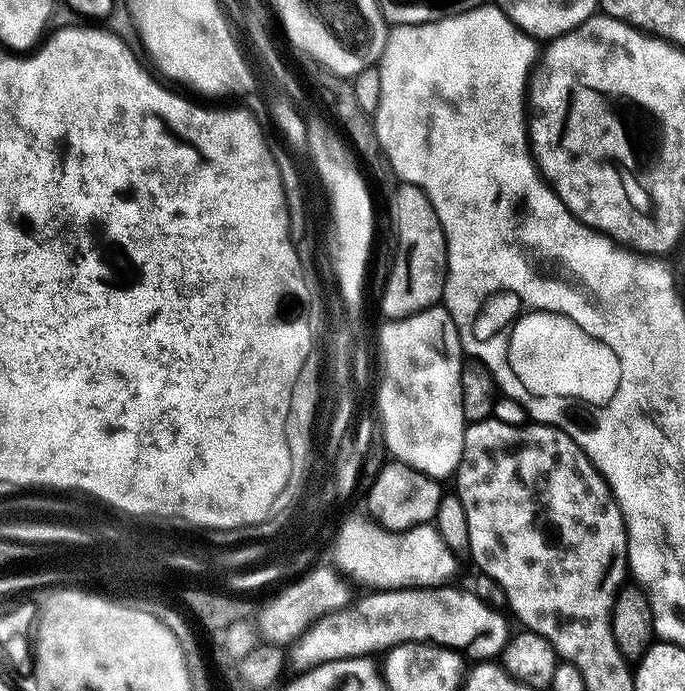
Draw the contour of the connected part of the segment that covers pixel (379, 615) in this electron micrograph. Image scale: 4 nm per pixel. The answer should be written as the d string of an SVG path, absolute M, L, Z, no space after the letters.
M441 585L438 588L390 588L387 590L372 590L361 600L353 599L347 608L339 612L331 612L318 618L291 645L292 664L297 673L310 672L320 664L332 664L336 660L354 660L368 658L371 652L387 653L388 649L407 643L429 643L440 647L464 648L476 642L482 648L486 644L487 659L499 657L510 639L508 624L499 609L486 606L484 602L469 589L452 588Z

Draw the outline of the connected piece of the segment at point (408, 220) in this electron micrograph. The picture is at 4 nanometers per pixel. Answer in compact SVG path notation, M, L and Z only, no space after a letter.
M400 182L392 190L392 197L388 200L388 216L396 231L396 257L392 260L388 281L382 287L385 297L382 312L388 320L401 320L441 303L444 279L448 273L448 243L442 222L438 222L438 214L434 214L434 206L430 206L430 198L426 198L422 189Z

